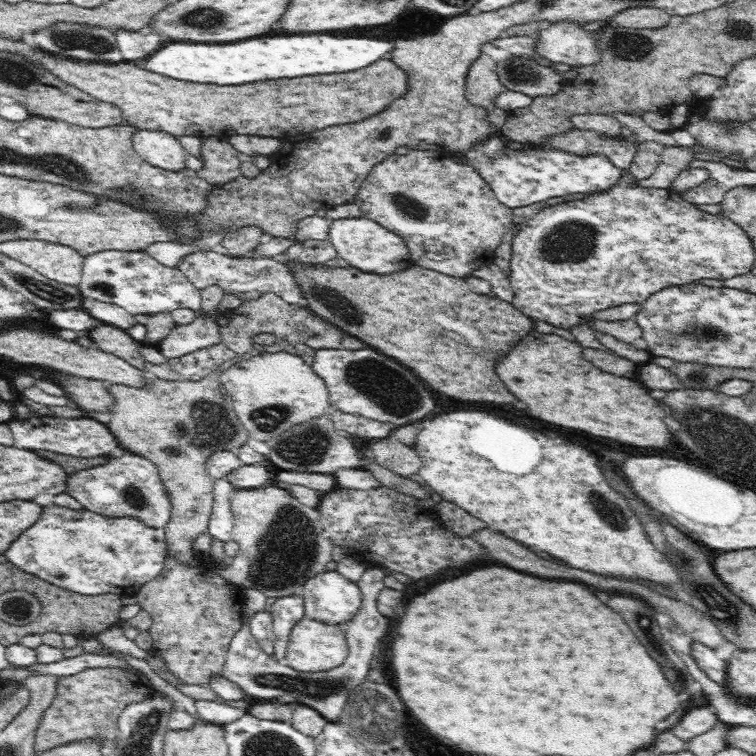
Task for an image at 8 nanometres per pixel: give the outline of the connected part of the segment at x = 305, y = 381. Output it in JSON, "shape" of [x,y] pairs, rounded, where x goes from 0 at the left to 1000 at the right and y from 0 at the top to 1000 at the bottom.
{"shape":[[[347,464],[340,471],[320,471],[320,476],[310,481],[295,493],[290,492],[290,505],[294,507],[296,521],[308,530],[310,546],[317,561],[329,571],[329,578],[339,582],[353,583],[364,577],[372,575],[386,563],[427,550],[431,540],[438,537],[431,507],[422,499],[411,484],[390,468],[370,464],[352,467]]]}

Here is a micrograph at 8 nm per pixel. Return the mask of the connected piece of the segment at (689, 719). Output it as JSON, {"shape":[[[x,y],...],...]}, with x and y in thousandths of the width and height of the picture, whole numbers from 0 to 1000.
{"shape":[[[915,935],[905,943],[901,952],[886,966],[902,979],[937,968],[951,954],[946,940],[939,935]]]}

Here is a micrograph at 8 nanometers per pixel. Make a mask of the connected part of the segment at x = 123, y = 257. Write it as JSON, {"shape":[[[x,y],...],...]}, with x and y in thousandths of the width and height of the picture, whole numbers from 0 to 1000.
{"shape":[[[136,331],[112,339],[103,384],[114,394],[152,402],[167,409],[175,418],[226,414],[237,407],[262,411],[266,386],[235,354],[212,349],[190,332]]]}

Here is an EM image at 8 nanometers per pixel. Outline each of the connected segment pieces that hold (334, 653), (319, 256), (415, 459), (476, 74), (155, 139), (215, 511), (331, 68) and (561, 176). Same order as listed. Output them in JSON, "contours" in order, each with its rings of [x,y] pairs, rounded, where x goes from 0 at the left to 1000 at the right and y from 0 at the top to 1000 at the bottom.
{"contours":[[[[399,816],[385,832],[380,851],[377,878],[392,889],[431,889],[450,881],[462,865],[459,843],[447,827],[422,824]]],[[[435,316],[396,319],[384,325],[378,333],[361,339],[362,344],[372,348],[392,345],[403,351],[427,351],[442,341],[447,341],[447,332],[443,331]]],[[[511,578],[500,581],[500,585],[495,585],[488,593],[492,593],[492,601],[497,603],[500,614],[513,619],[517,627],[540,631],[557,620],[553,616],[558,607],[546,593],[534,590],[532,585],[516,585]]],[[[636,69],[618,97],[615,128],[624,138],[649,147],[656,140],[656,128],[668,120],[657,98],[657,82]]],[[[183,171],[172,188],[180,204],[197,218],[231,229],[245,221],[249,201],[229,179],[216,173]]],[[[288,632],[283,636],[282,671],[276,683],[274,701],[282,713],[294,717],[304,716],[310,696],[310,679],[304,671],[304,651],[312,646],[298,632]]],[[[389,45],[389,48],[360,48],[360,50],[331,50],[310,58],[251,58],[251,56],[222,57],[201,71],[196,79],[183,79],[180,87],[209,95],[233,106],[267,108],[267,111],[331,111],[344,106],[368,106],[413,98],[444,98],[466,95],[495,85],[505,74],[521,66],[519,56],[447,48],[447,45]]],[[[661,175],[616,200],[616,209],[648,245],[656,263],[675,275],[751,257],[778,258],[799,253],[820,241],[823,233],[823,226],[812,216],[807,217],[807,210],[796,212],[796,206],[770,205],[770,212],[765,212],[765,205],[749,206],[746,200],[712,201],[706,189],[677,187]]]]}

